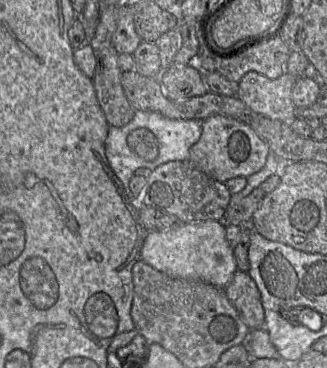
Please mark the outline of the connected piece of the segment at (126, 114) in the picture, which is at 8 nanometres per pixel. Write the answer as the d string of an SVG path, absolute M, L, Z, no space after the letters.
M113 46L95 48L96 68L92 81L98 103L111 127L123 127L135 114L122 85L122 70Z

